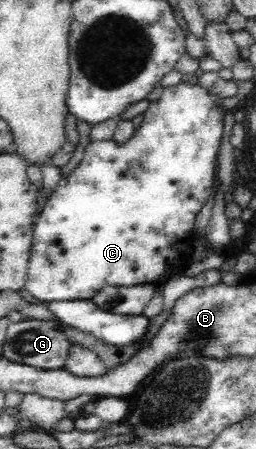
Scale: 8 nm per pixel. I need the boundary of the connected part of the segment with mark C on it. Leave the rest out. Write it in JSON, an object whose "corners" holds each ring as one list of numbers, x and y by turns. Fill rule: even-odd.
{"corners":[[191,80,187,83,180,82,178,85,173,85,173,87,167,87,163,91,163,94,159,97,159,99,149,102,148,107,144,111,144,120,140,126,140,128,133,134,133,137,129,139,126,143,116,143,114,140,112,141,92,141,87,145,85,149,85,153,83,155,83,160,79,163,79,165,70,173,68,176,62,176,58,185,51,193,48,200,45,202,43,210,40,214,37,215,35,225,33,227,33,235,32,235,32,245,30,249,30,257,27,269,27,277,24,288,31,293,35,297,35,299,39,299,40,302,52,302,52,301,75,301,75,300,91,300,93,296,95,296,103,287,107,285,115,285,115,286,124,286,124,287,132,287,133,285,149,285,149,284,157,284,158,279,165,273,167,270,171,270,171,275,169,277,173,277,174,275,182,275,182,271,190,264,190,249,192,248,193,241,195,240,195,231,193,231,195,217,197,217,197,213,201,211,201,208,207,201,209,201,209,197,214,195,214,189,218,183,217,181,217,171,218,171,218,153,219,153,219,145,221,145,221,140,223,139,223,113,219,110,219,106,215,102,214,96,211,95,208,91,200,87,195,80]]}

